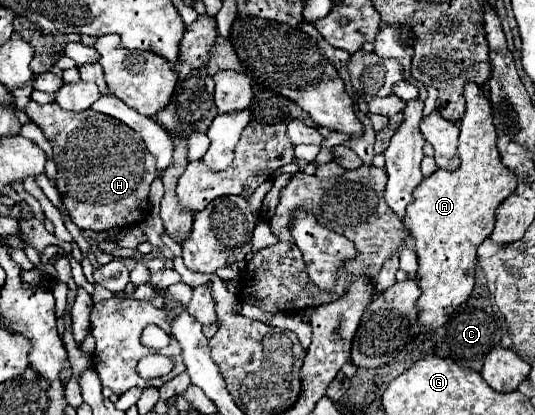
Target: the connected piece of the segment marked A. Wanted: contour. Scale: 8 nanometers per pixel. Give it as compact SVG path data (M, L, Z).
M467 84L465 100L467 100L467 108L461 118L461 166L459 170L455 172L435 170L429 178L423 178L423 182L413 192L415 200L407 206L407 214L405 214L405 224L407 224L411 238L415 240L415 254L419 262L419 268L415 272L415 282L421 288L421 296L415 304L417 322L421 328L425 328L425 332L431 332L443 326L449 314L469 298L473 284L475 284L473 270L475 270L475 260L477 260L477 248L493 232L497 206L517 186L515 174L501 164L501 156L497 152L497 132L493 126L491 104L487 96L483 94L483 88L479 88L477 84Z

